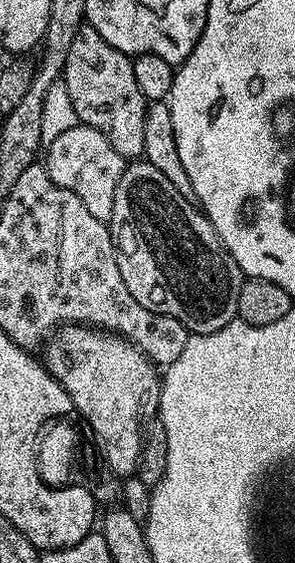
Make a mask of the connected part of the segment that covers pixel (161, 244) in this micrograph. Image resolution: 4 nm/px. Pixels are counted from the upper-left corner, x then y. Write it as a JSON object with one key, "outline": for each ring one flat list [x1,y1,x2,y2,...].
{"outline":[[132,160,124,167,114,194,114,212,110,229,120,259,118,268,130,296,162,316,174,316,192,334,209,334,226,328,237,317,238,292,246,281,234,256,222,244,218,232,193,199,182,196,158,168,143,160]]}

